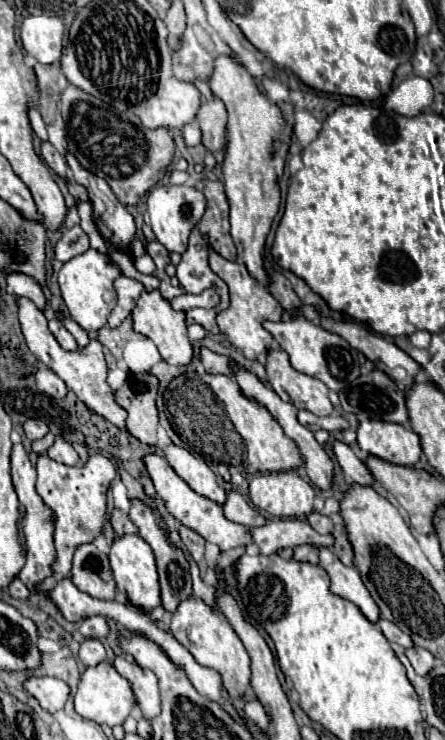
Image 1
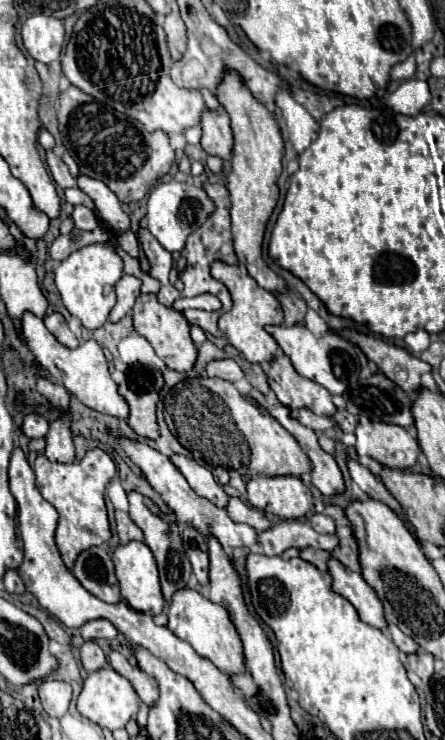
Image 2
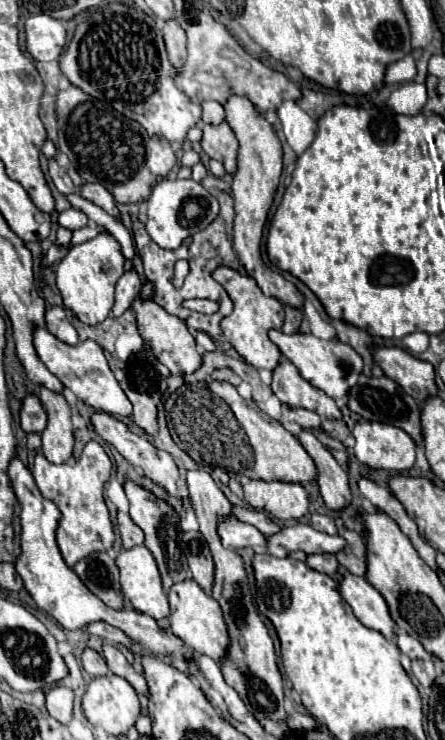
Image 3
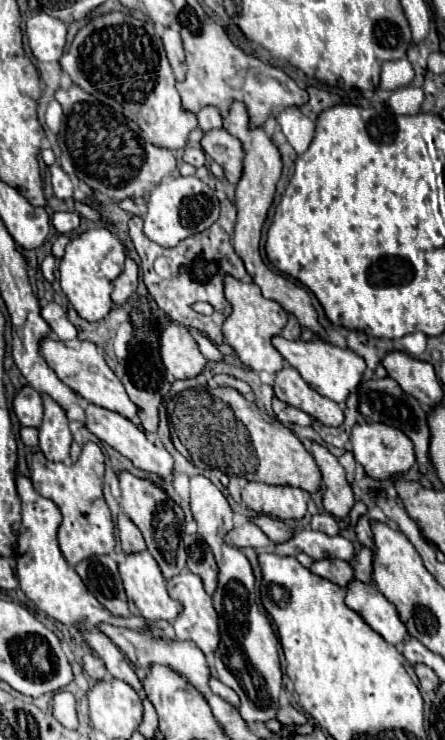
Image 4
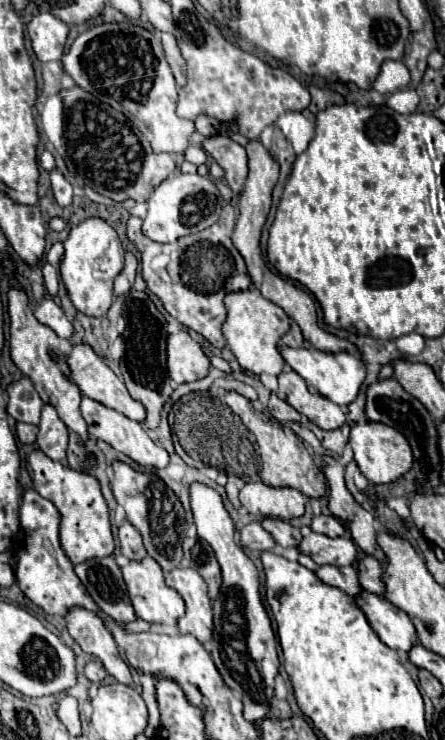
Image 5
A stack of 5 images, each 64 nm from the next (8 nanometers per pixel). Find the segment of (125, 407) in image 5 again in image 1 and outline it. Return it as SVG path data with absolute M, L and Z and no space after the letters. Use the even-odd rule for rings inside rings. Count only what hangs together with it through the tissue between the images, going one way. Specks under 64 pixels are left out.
M26 298L18 300L18 316L20 316L20 324L22 324L22 332L26 338L26 344L30 348L30 352L52 372L56 372L56 376L60 376L64 380L64 384L68 386L68 390L72 390L80 402L84 402L90 410L102 414L106 420L110 420L112 424L124 428L126 424L126 412L124 408L120 408L120 404L116 404L114 398L114 390L110 388L110 384L106 382L106 362L104 362L103 346L98 340L90 340L84 348L76 350L76 352L66 352L56 338L52 336L52 332L48 330L48 322L44 318L44 314Z

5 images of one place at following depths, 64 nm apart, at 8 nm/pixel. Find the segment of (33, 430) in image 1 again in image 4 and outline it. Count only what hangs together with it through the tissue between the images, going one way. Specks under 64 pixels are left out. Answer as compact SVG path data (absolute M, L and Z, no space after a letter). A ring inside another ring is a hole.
M24 386L22 390L18 390L12 402L12 408L22 426L38 428L42 424L42 412L44 412L42 396L34 388Z

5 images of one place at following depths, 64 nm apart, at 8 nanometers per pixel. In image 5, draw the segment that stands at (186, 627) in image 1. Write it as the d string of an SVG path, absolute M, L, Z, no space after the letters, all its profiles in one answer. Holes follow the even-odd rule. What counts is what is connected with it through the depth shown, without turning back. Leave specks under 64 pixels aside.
M174 568L166 572L166 584L172 586L186 602L186 614L178 620L182 634L196 636L202 644L212 640L212 604L204 578L192 568Z

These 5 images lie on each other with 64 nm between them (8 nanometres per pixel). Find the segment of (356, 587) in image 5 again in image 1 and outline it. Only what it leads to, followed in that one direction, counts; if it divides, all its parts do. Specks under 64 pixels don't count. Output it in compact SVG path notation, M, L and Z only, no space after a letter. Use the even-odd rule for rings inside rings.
M312 544L298 546L298 548L294 550L294 558L296 558L296 560L300 560L300 562L320 564L320 558L318 558L318 552L316 552L316 546L312 546Z

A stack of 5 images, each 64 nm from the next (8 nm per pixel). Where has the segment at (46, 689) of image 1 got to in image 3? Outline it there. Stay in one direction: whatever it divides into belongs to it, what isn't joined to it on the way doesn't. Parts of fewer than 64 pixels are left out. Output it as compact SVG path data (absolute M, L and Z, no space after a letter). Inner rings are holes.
M52 686L46 692L48 714L62 724L68 724L72 720L72 704L74 704L74 694L66 686Z

